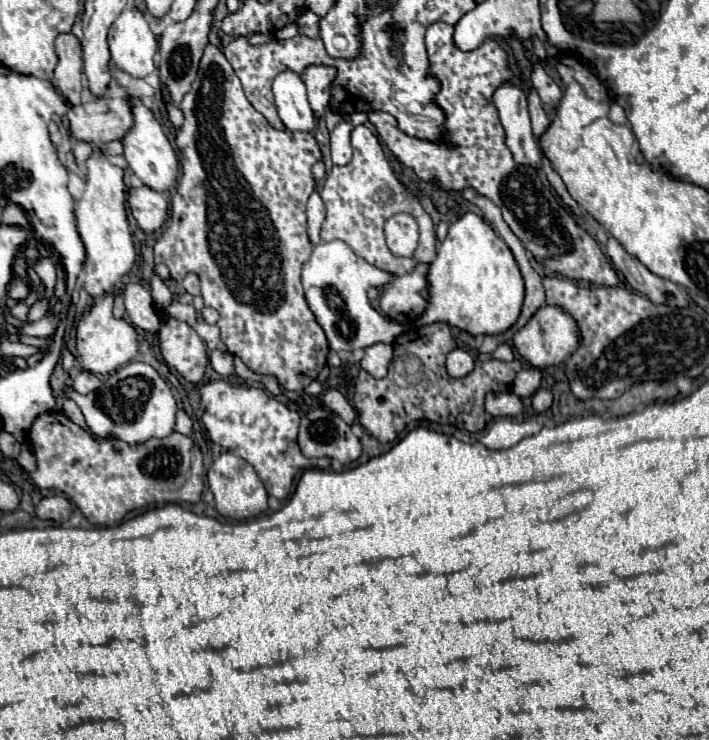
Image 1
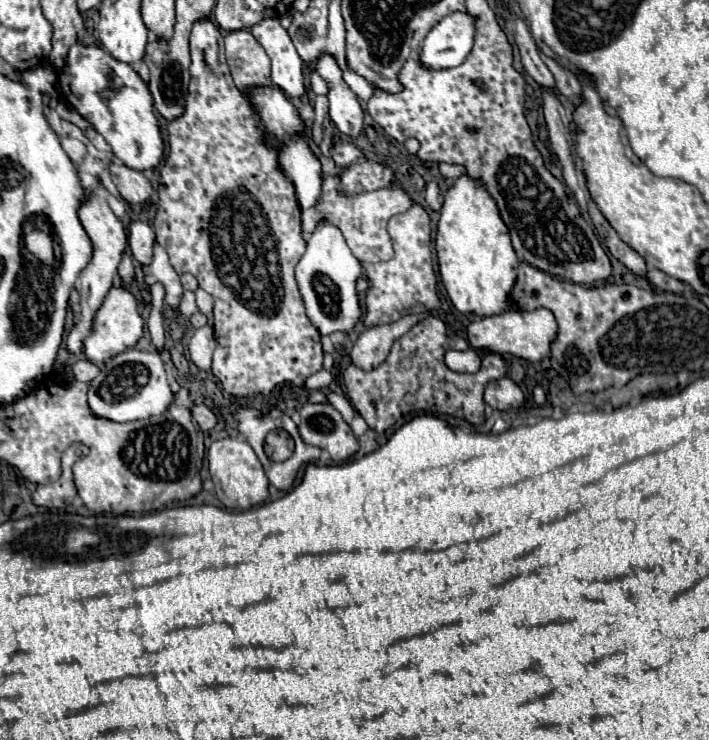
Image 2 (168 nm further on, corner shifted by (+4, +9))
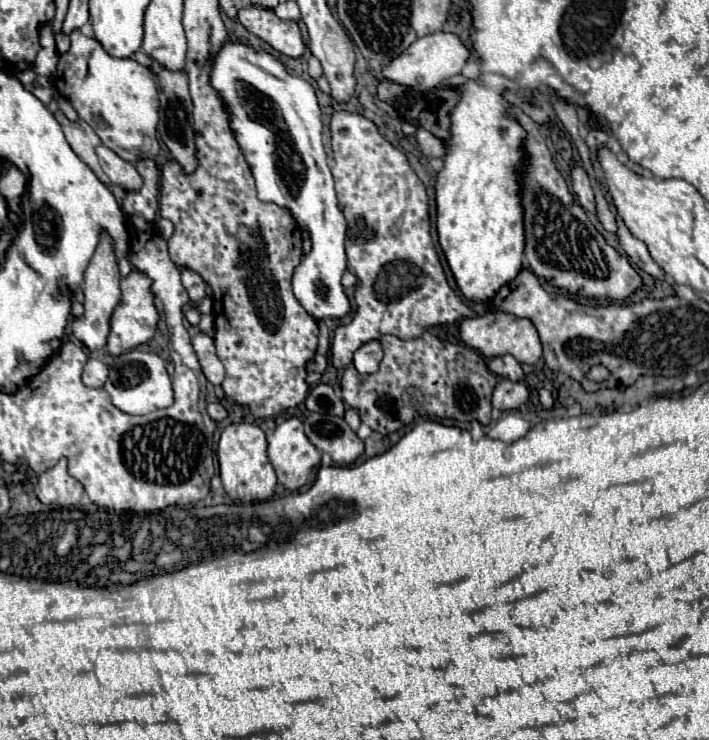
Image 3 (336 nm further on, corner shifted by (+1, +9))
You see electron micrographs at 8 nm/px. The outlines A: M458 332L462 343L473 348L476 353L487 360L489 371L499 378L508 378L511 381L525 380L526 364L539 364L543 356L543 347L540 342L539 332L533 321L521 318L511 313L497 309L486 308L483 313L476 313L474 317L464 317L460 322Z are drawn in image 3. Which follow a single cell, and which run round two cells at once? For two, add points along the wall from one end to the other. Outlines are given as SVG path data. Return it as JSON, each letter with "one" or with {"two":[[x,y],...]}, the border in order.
{"A":{"two":[[487,360],[496,355],[510,353],[524,366]]}}

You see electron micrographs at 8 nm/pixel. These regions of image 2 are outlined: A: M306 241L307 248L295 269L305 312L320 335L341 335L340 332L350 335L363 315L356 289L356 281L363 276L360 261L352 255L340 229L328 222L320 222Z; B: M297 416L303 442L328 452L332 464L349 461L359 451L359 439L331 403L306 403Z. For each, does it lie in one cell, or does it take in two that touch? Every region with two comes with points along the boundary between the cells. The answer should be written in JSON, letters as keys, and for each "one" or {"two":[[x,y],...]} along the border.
{"A":"one","B":"one"}

